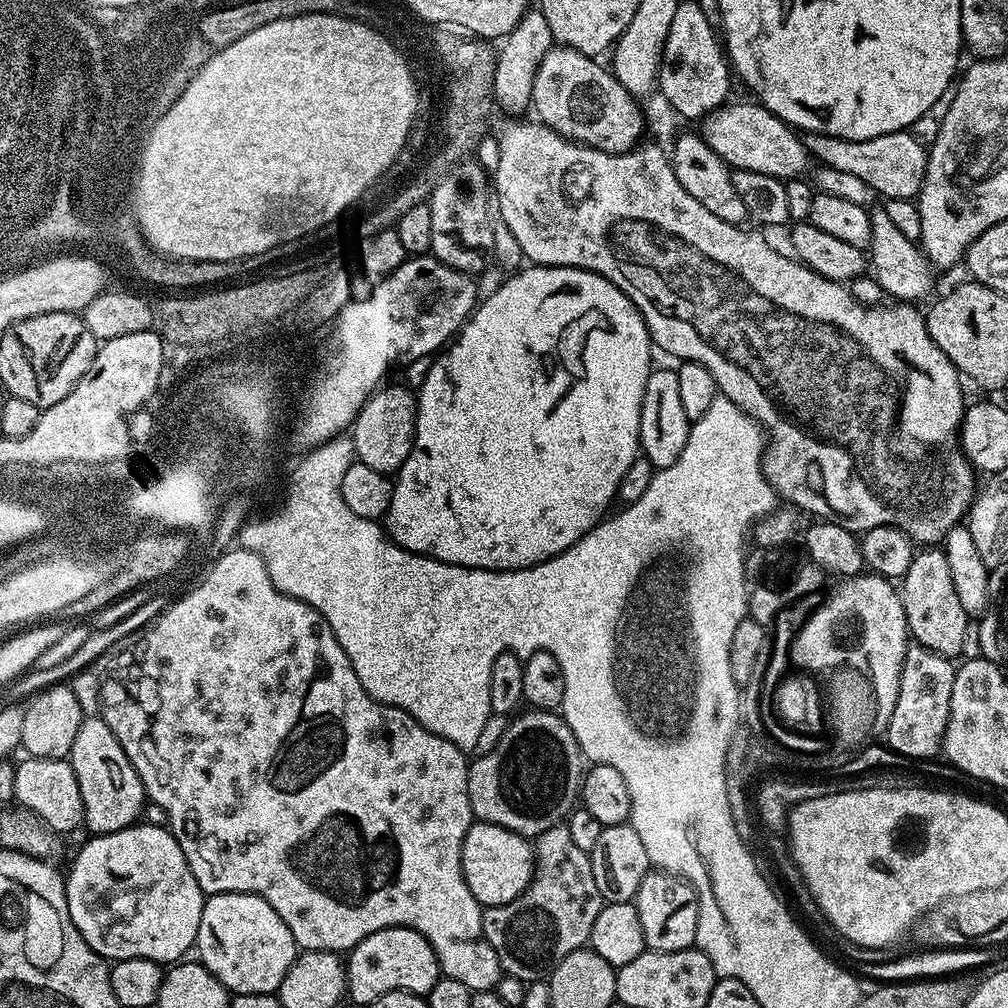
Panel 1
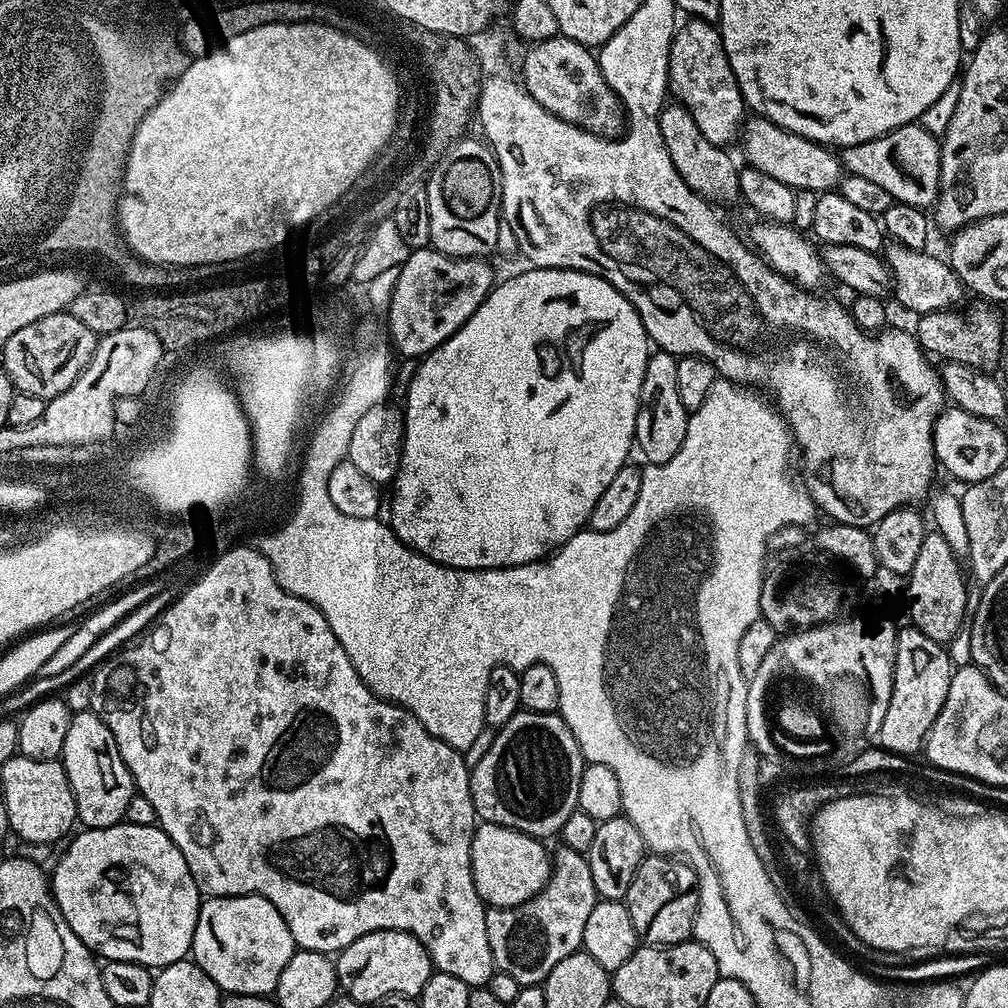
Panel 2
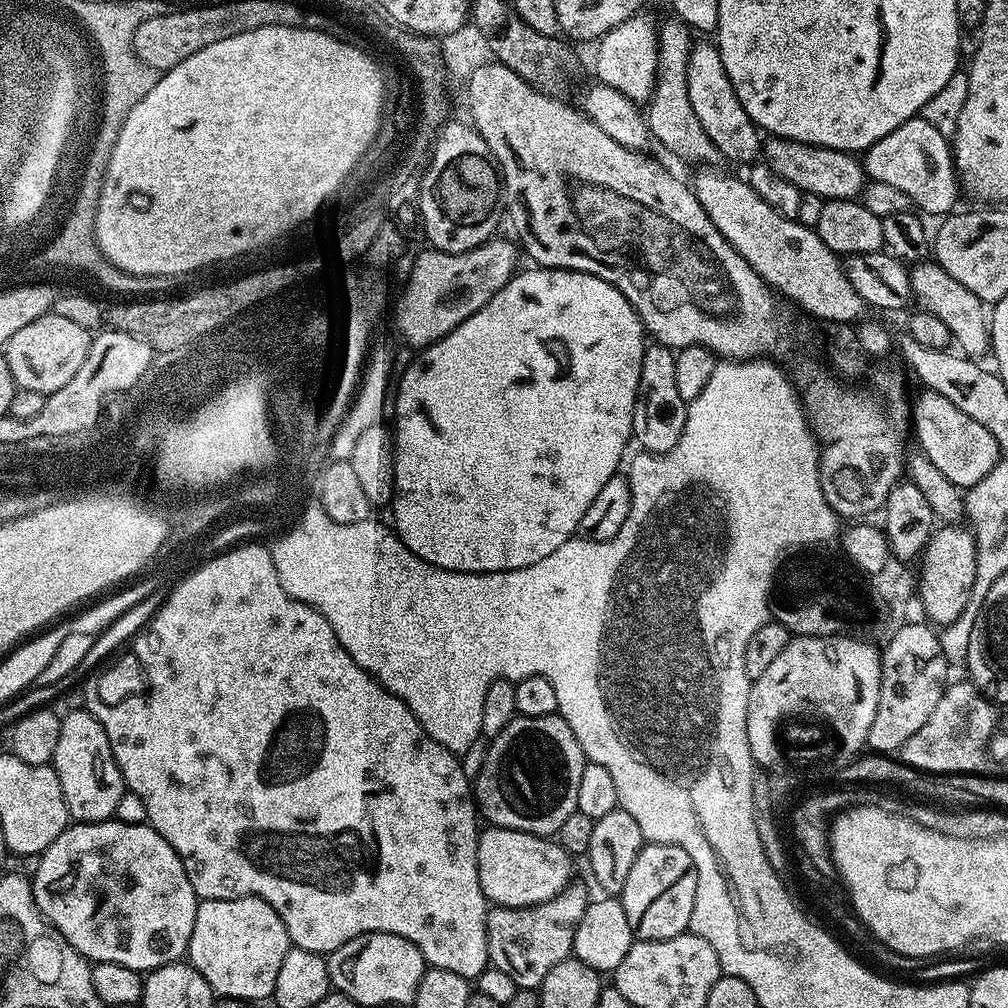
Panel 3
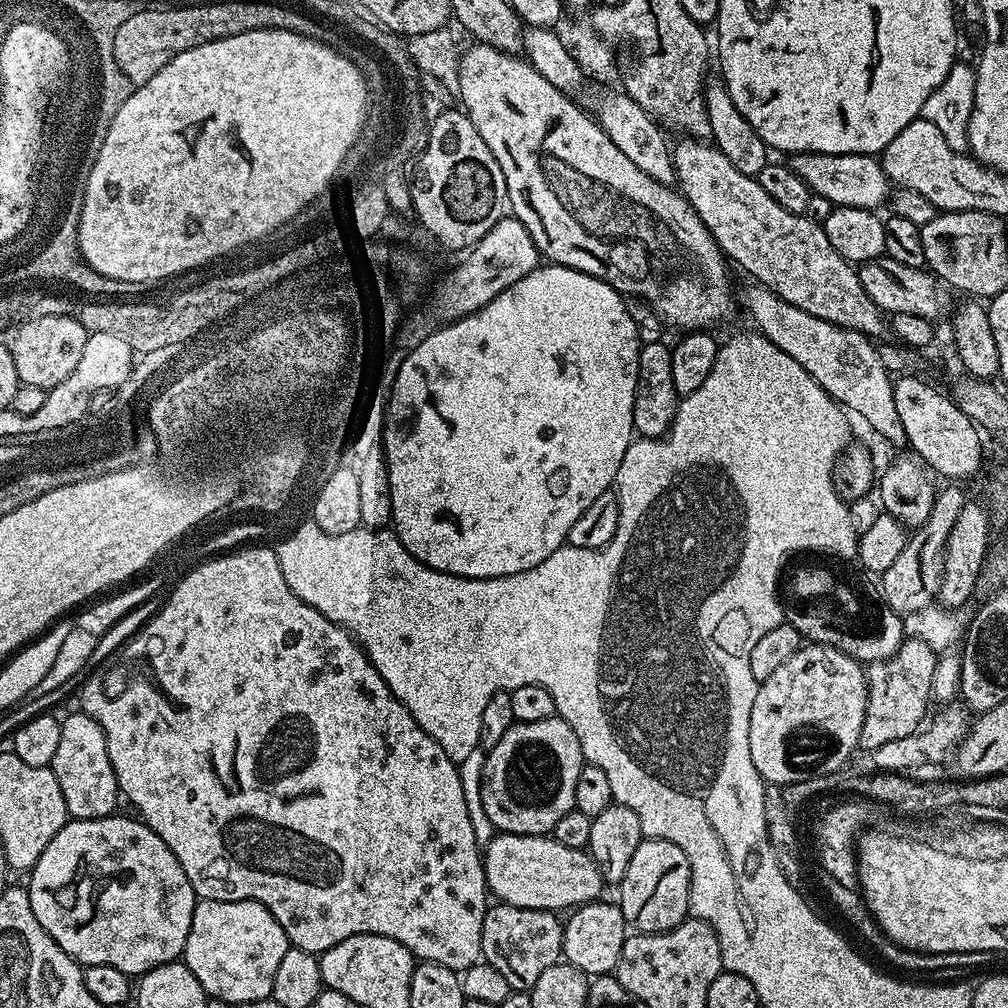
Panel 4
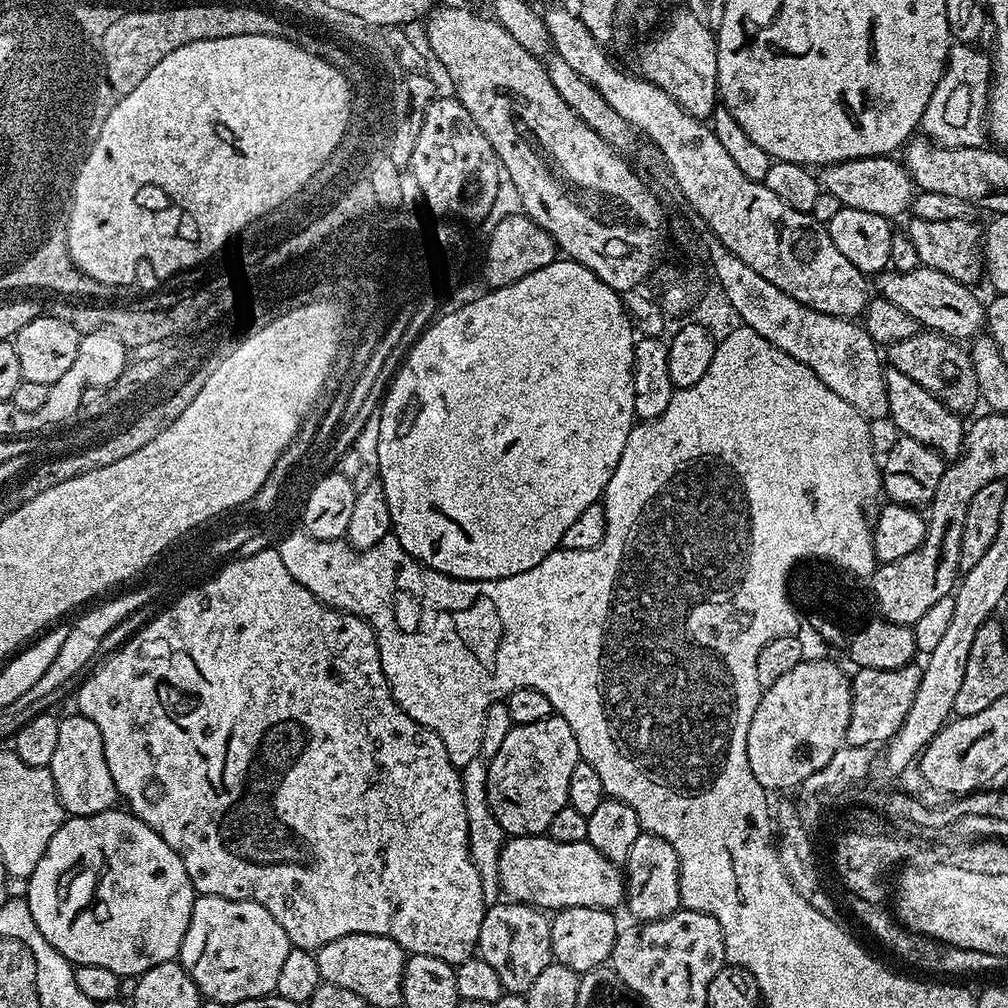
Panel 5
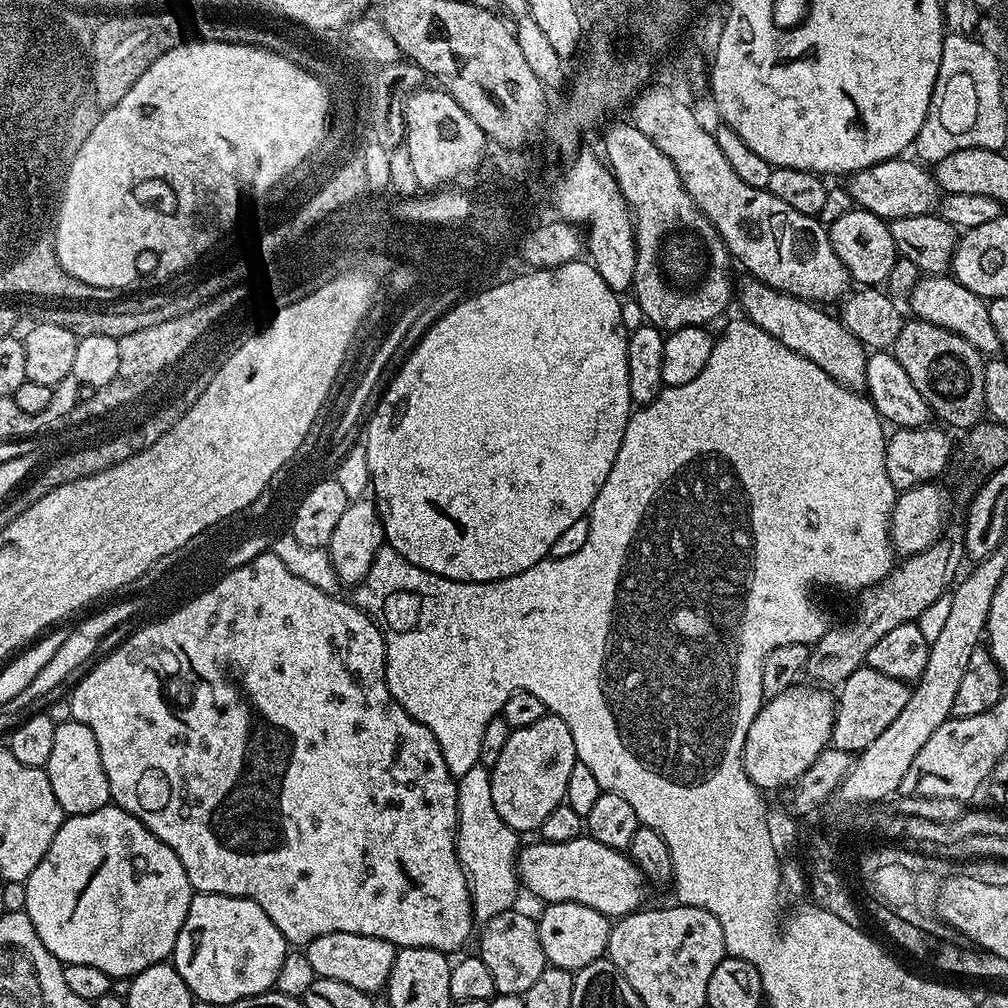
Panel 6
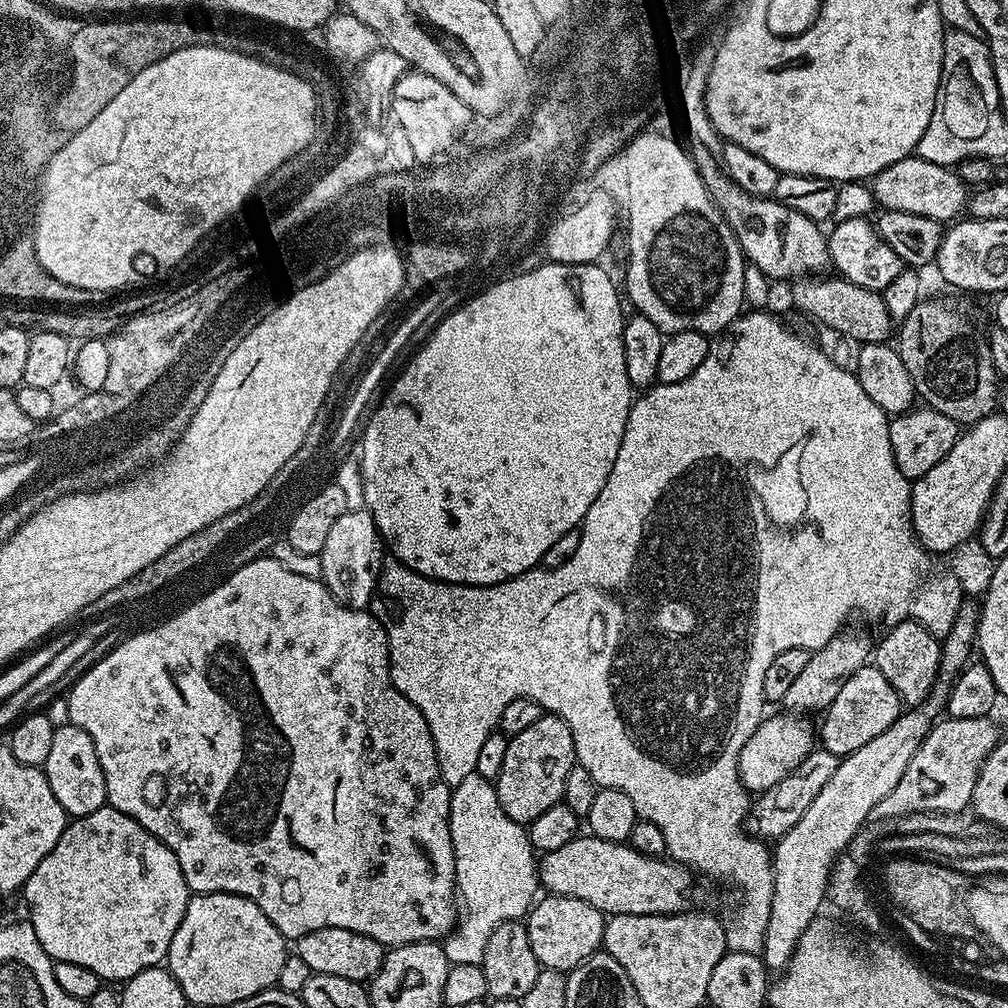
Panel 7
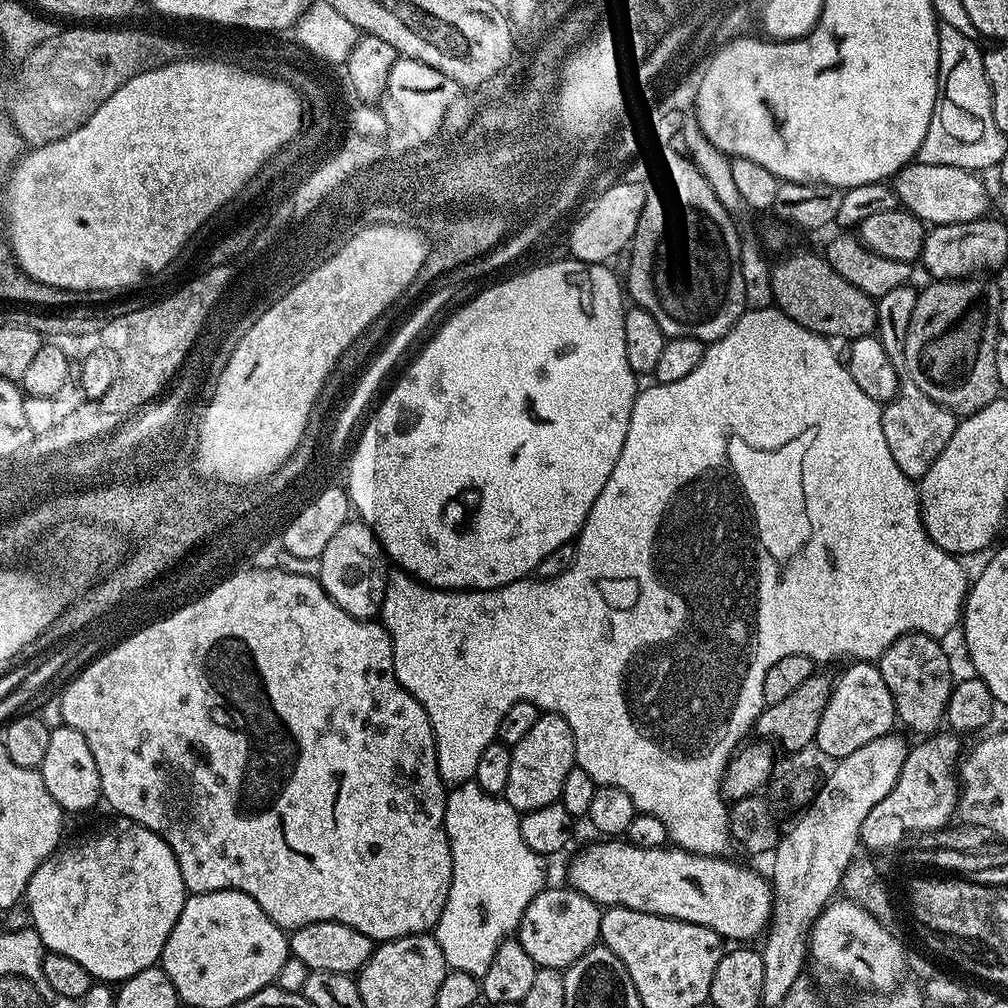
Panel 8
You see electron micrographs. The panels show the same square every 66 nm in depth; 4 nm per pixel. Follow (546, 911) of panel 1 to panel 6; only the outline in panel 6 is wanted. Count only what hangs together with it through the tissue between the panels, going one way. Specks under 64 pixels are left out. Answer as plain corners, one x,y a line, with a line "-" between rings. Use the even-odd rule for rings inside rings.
509,910
490,918
484,925
480,936
478,954
482,962
494,974
494,986
502,996
523,996
545,970
546,961
540,941
539,923
524,912

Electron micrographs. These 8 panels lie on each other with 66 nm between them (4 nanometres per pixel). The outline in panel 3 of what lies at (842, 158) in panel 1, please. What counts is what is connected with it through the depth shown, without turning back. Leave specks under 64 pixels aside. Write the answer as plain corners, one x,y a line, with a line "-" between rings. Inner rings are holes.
920,114
902,122
898,130
890,130
886,138
878,138
878,142
863,153
862,163
868,180
886,182
902,190
902,194
906,194
921,213
929,212
935,218
951,213
957,207
956,199
962,196
949,137
934,130
934,126
930,126
930,122
926,122

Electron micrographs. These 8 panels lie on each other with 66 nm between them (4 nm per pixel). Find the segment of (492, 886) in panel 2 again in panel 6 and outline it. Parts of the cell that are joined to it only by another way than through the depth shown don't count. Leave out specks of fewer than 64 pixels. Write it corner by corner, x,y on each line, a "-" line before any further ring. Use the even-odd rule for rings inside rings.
587,834
574,838
574,842
535,843
525,843
516,857
516,874
525,893
533,892
548,904
578,902
609,918
626,916
645,903
646,877
631,855
602,846

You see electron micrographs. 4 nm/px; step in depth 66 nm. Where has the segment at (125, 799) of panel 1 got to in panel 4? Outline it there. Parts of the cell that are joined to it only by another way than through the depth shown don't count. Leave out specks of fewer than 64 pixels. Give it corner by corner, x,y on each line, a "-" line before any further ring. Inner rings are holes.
80,711
65,715
60,720
60,729
62,738
58,738
58,751
55,752
50,767
54,778
58,778
58,786
62,786
62,798
66,798
69,817
89,820
113,815
117,811
118,789
102,726
84,711

